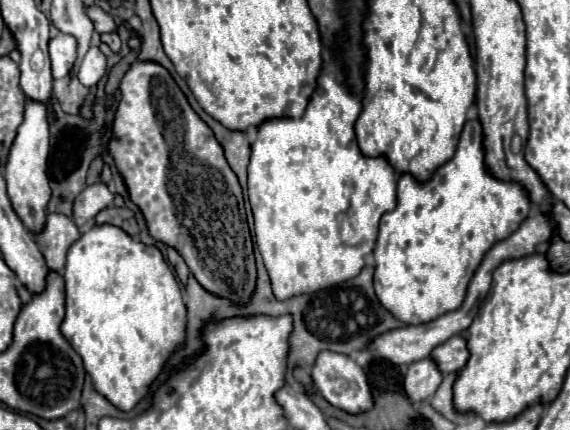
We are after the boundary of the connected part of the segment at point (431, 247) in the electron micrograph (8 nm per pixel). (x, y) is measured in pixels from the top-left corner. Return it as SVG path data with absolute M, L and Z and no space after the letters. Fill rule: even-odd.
M468 121L454 157L442 165L428 183L420 183L412 175L402 175L398 181L398 205L380 219L380 233L374 247L374 291L380 303L396 319L408 325L430 323L448 311L460 309L468 283L486 251L494 243L508 239L528 217L528 213L530 201L518 183L506 183L488 175L484 165L480 121Z

